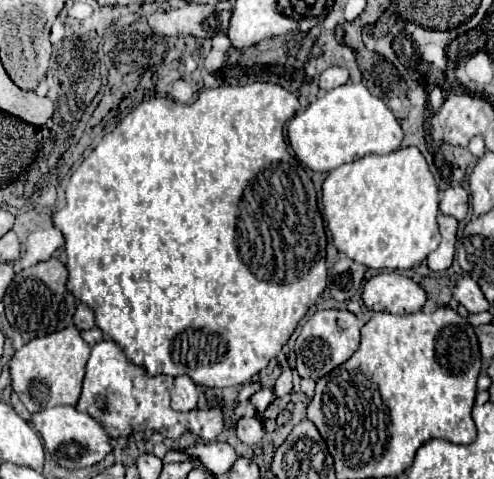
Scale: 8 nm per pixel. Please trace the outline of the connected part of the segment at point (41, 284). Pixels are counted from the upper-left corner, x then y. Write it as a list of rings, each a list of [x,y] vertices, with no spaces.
[[[57,258],[23,268],[7,288],[3,302],[11,328],[17,330],[25,342],[71,326],[77,306],[75,296],[67,290],[67,268]]]

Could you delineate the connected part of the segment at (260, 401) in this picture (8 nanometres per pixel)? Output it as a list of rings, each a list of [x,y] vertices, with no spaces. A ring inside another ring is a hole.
[[[259,390],[259,392],[255,392],[253,396],[251,396],[251,402],[257,406],[257,410],[259,410],[259,414],[271,404],[275,400],[275,396],[273,396],[273,390]]]

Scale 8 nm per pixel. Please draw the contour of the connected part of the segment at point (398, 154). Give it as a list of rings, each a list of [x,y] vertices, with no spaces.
[[[417,146],[397,148],[389,154],[367,154],[331,170],[323,182],[323,208],[337,250],[373,270],[415,268],[439,246],[439,188]]]

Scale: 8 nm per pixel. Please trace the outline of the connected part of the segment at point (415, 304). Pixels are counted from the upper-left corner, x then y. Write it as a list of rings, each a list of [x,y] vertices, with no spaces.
[[[379,272],[365,282],[363,302],[373,312],[413,314],[425,306],[427,296],[425,290],[405,274]]]

